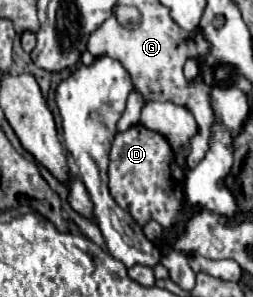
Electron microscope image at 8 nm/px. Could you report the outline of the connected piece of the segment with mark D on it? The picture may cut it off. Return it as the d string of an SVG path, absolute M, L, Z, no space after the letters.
M133 125L127 131L117 131L111 147L109 191L113 199L127 209L139 225L155 219L163 229L173 227L183 219L185 203L185 171L175 163L171 145L147 127Z

